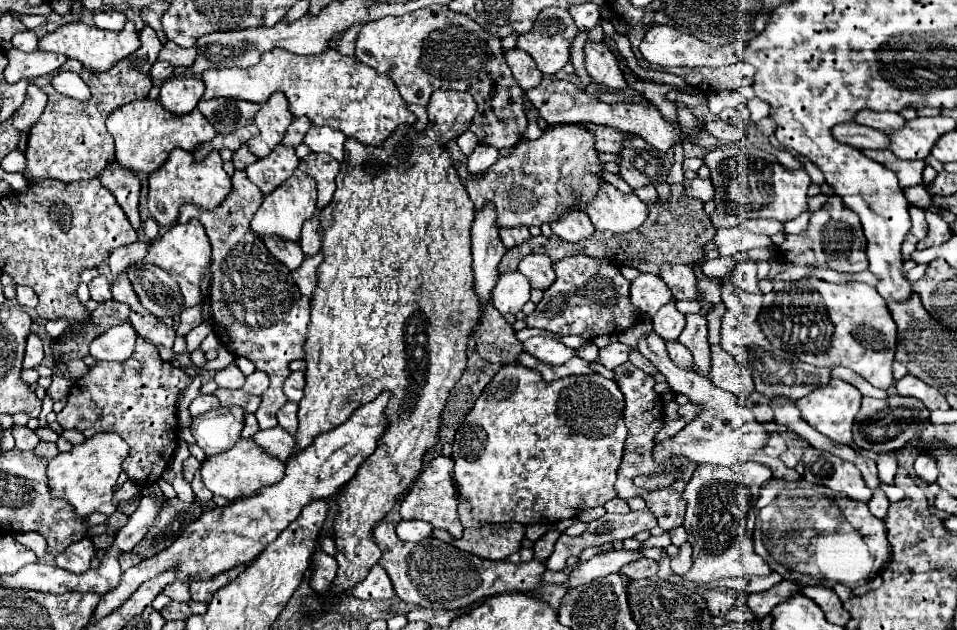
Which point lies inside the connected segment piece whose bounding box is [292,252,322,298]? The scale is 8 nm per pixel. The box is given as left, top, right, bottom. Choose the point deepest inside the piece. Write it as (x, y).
(306, 277)

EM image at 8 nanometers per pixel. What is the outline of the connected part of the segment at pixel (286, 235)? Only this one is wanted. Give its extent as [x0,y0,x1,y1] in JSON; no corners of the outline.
[250,170,316,242]

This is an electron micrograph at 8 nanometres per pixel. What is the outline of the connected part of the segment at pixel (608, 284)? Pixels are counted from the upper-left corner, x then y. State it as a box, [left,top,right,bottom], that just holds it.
[524,256,642,340]

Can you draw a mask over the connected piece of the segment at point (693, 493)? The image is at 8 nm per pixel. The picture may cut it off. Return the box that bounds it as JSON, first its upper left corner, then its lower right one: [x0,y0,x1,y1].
[682,462,772,594]

